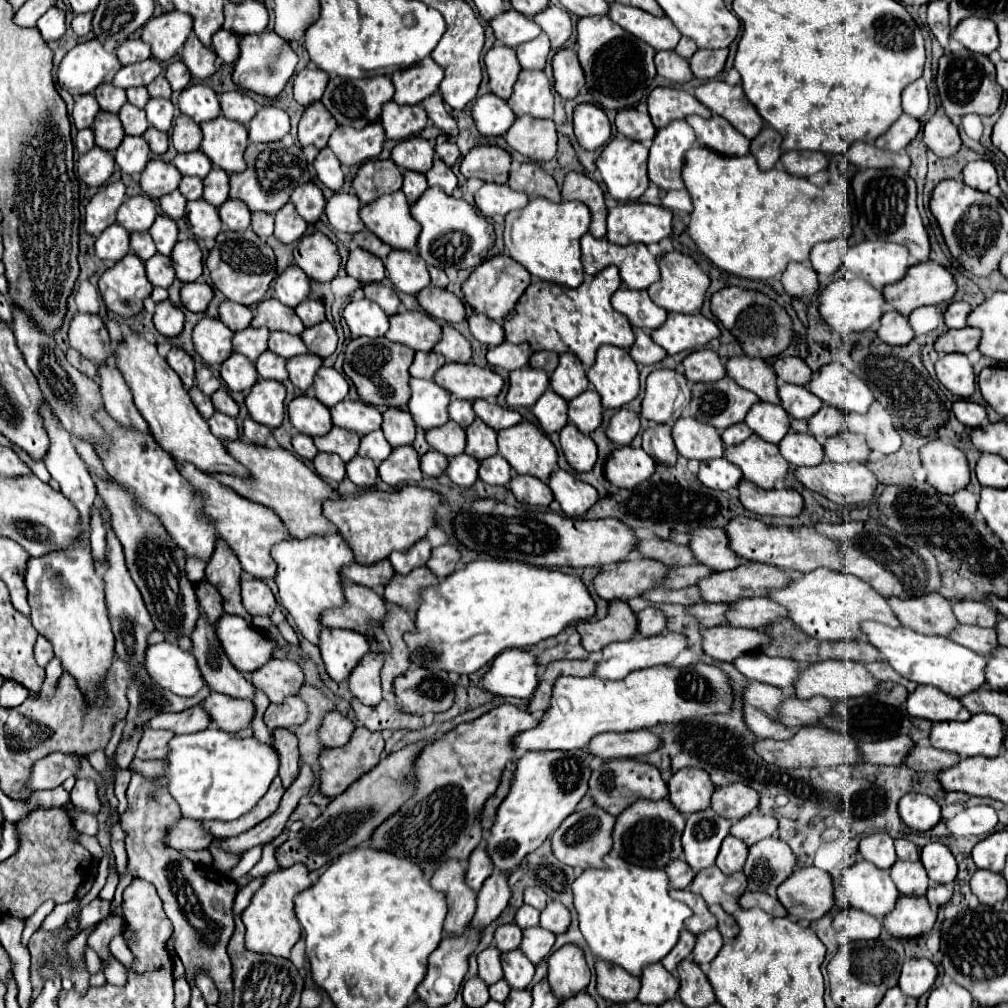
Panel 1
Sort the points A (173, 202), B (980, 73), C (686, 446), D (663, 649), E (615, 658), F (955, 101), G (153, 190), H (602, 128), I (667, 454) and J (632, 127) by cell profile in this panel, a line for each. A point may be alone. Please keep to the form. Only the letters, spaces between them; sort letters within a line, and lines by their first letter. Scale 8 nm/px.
A
B F
C
D E
G
H
I
J

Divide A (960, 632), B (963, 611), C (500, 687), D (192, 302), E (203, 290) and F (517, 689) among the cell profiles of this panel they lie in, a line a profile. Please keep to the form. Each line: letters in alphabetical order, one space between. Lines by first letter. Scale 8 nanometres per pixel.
A
B
C F
D E

